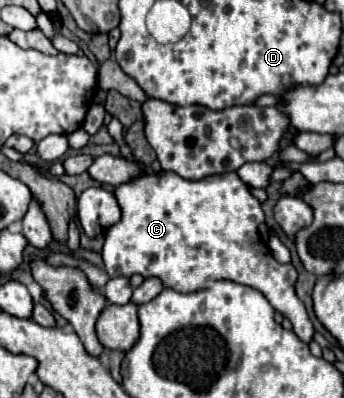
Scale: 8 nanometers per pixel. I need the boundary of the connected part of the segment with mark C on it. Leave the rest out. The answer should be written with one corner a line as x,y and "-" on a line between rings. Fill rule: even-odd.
164,171
162,175
150,173
116,187
114,195
118,205
122,207
122,219
118,225
106,231
102,249
102,259
110,277
132,277
134,273
140,273
142,277
158,277
166,287
180,293
202,291
206,287
212,287
212,283
220,279
234,281
260,291
276,311
292,321
292,331
298,335
300,341
312,341
312,321
308,319
304,303
294,293
298,272
292,265
278,263
268,251
266,243
260,239
258,225
264,221
262,205
236,173
212,175
202,181
186,181
170,171

